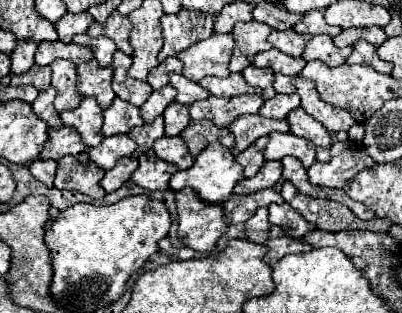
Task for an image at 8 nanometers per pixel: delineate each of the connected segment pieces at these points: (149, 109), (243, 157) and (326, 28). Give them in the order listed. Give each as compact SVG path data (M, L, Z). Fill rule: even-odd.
M165 85L163 89L157 89L151 93L151 97L145 101L145 105L141 107L141 117L145 119L145 123L151 123L155 117L159 117L167 105L171 105L175 101L175 89L171 85Z
M259 137L251 147L247 147L243 153L239 153L235 157L237 163L243 167L245 177L253 177L261 169L261 165L265 163L265 159L263 159L265 145L267 145L267 137Z
M307 11L307 13L303 15L303 21L297 23L293 29L299 31L299 33L311 33L311 35L325 33L325 35L329 35L329 37L337 37L337 35L341 33L341 27L331 27L331 25L325 23L321 11Z

